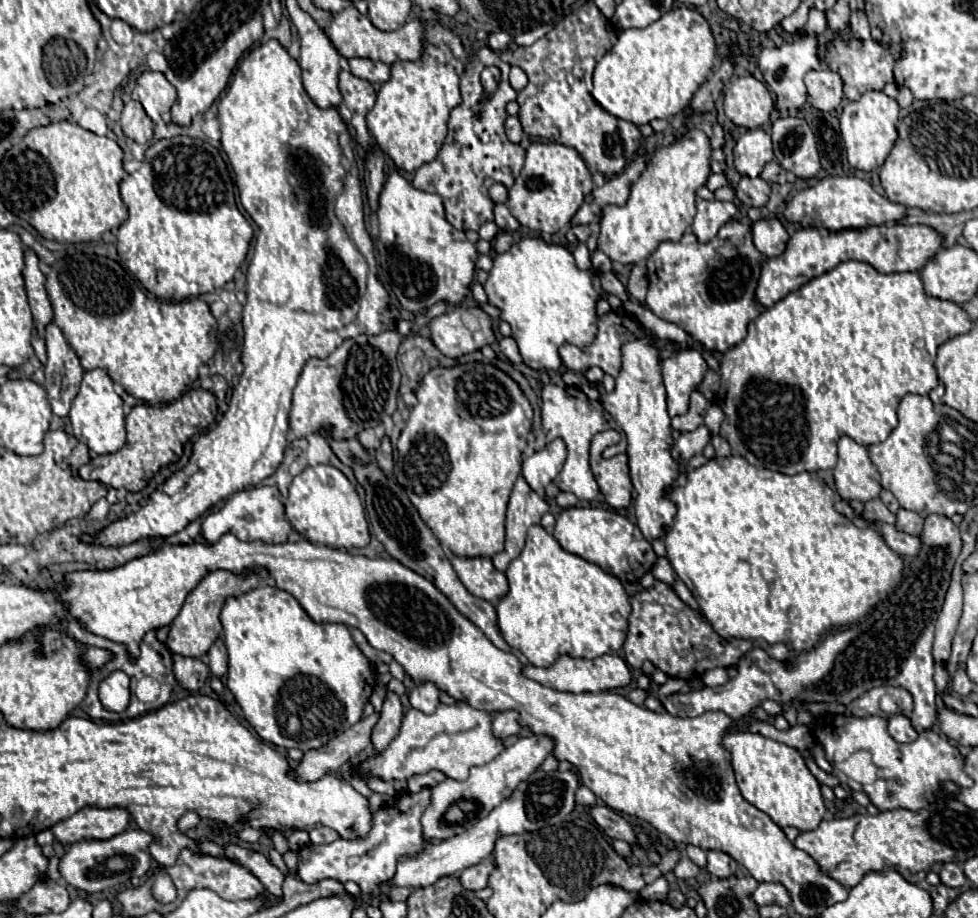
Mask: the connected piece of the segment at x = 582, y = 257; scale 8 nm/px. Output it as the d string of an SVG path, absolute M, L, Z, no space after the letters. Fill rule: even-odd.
M579 243L579 245L575 247L573 255L575 255L575 263L577 263L579 269L583 269L583 271L593 271L591 255L589 255L589 251L587 251L587 247L585 247L583 243Z

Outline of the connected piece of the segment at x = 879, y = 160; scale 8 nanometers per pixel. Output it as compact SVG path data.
M867 91L861 95L859 101L849 101L839 117L841 137L849 165L861 171L879 171L897 139L897 119L899 119L899 105L883 91Z

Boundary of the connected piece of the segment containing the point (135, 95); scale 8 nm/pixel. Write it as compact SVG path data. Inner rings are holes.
M145 71L137 79L131 97L143 105L153 123L159 123L163 113L167 113L175 103L175 87L165 79L163 73Z

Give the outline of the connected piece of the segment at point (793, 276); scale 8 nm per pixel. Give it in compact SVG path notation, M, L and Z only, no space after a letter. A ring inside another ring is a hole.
M887 223L879 227L863 227L863 229L843 229L843 231L827 231L817 227L803 227L795 231L787 249L779 257L771 257L763 263L761 279L755 291L755 297L761 305L771 307L791 291L803 287L807 281L831 271L843 261L865 261L873 265L881 273L899 273L899 271L921 271L925 263L935 257L935 253L943 245L943 235L927 225L903 225L903 223Z

